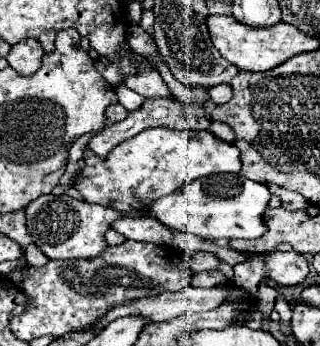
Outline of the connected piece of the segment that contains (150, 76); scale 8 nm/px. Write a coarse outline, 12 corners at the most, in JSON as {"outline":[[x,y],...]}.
{"outline":[[142,58],[126,86],[144,98],[172,96],[160,72]]}

